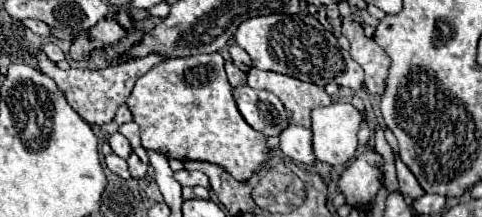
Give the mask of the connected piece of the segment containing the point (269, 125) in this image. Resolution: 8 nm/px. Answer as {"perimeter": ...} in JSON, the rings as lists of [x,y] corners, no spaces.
{"perimeter":[[[241,85],[233,89],[233,97],[243,119],[265,137],[279,135],[289,125],[283,103],[271,91]]]}

